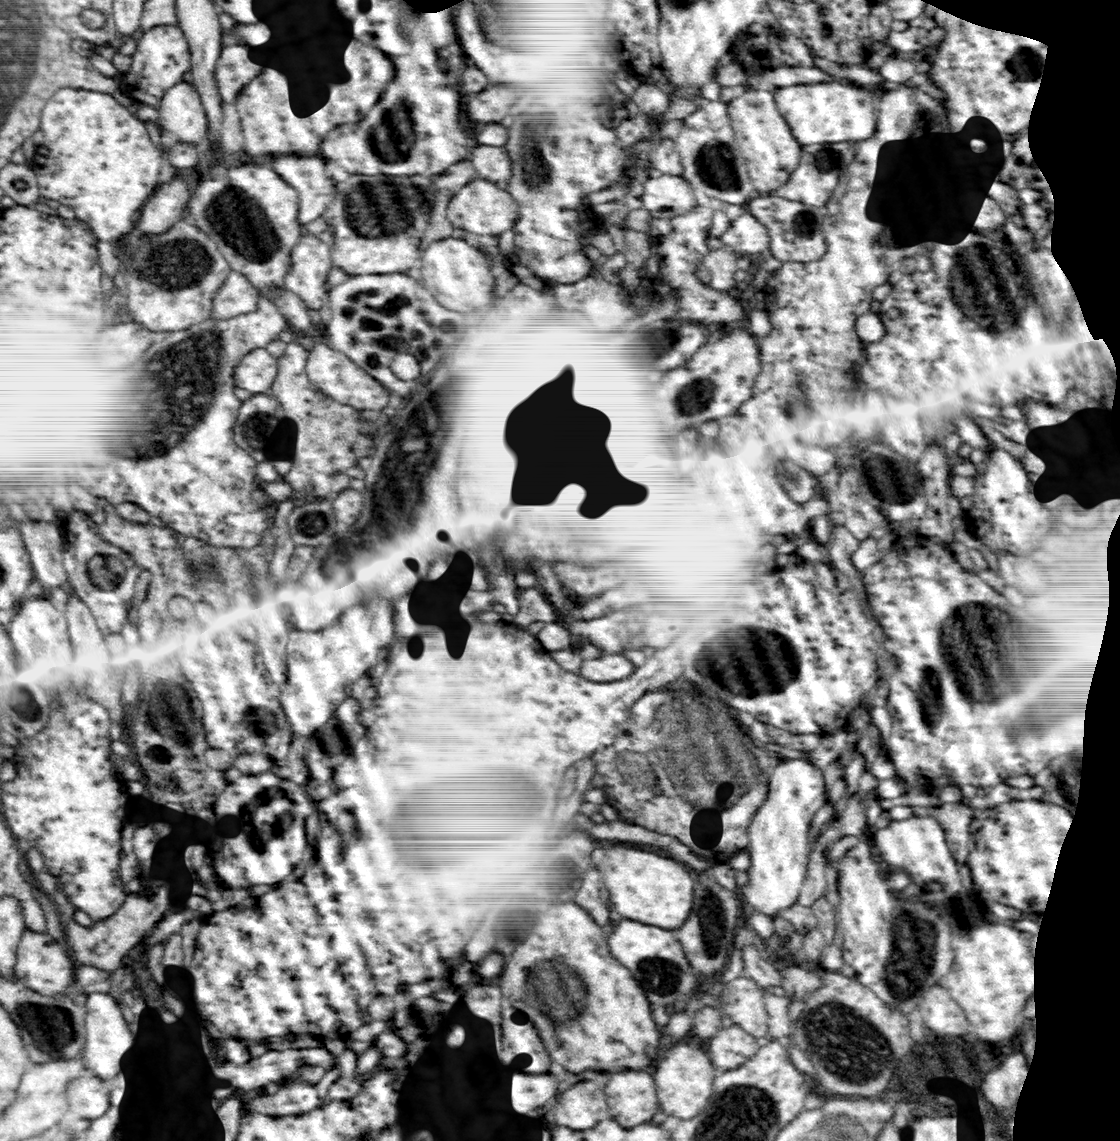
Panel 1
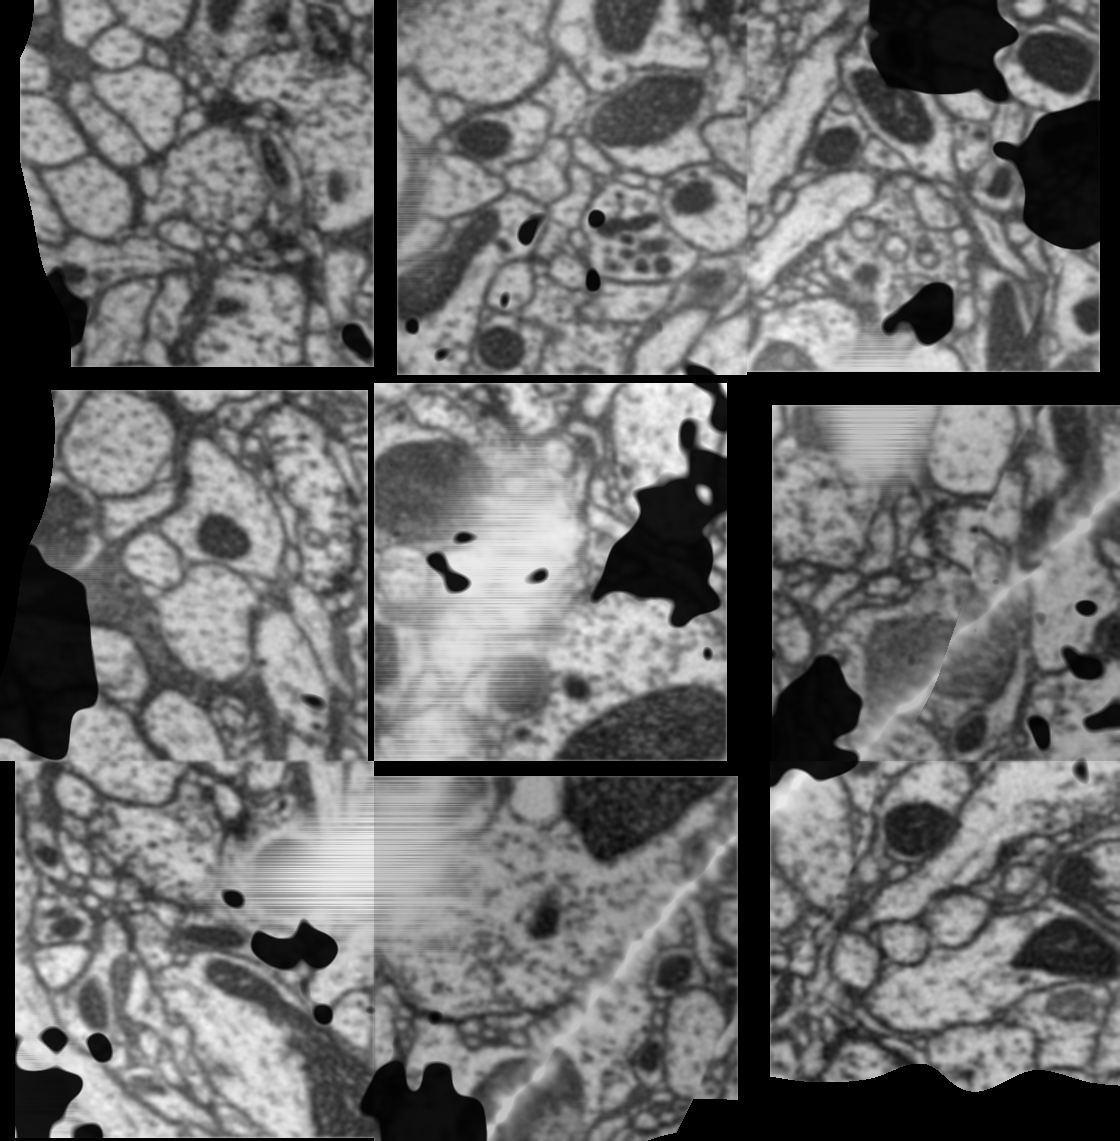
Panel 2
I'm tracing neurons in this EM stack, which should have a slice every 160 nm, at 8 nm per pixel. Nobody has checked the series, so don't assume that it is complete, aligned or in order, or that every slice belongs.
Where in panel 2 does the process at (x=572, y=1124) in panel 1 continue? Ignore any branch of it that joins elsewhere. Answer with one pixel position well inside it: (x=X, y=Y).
(x=856, y=964)

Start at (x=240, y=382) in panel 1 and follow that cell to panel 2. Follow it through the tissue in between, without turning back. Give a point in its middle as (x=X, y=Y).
(x=513, y=288)

